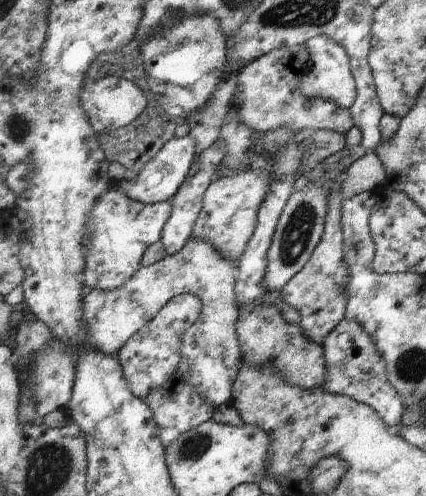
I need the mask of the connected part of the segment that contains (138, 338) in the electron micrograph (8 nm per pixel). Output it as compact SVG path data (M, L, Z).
M188 294L174 296L150 322L144 324L124 344L118 352L117 360L133 396L138 399L146 398L152 390L162 388L178 371L182 340L188 328L198 320L200 312L201 303L196 296Z

